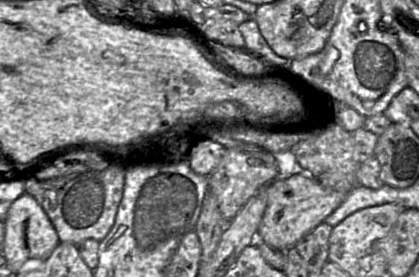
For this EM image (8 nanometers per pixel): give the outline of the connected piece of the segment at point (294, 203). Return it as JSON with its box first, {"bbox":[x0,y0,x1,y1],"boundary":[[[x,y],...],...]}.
{"bbox":[257,174,347,251],"boundary":[[[297,174],[277,178],[267,187],[267,206],[257,233],[257,240],[287,251],[307,233],[325,221],[345,200],[347,194],[323,187],[311,175]]]}

